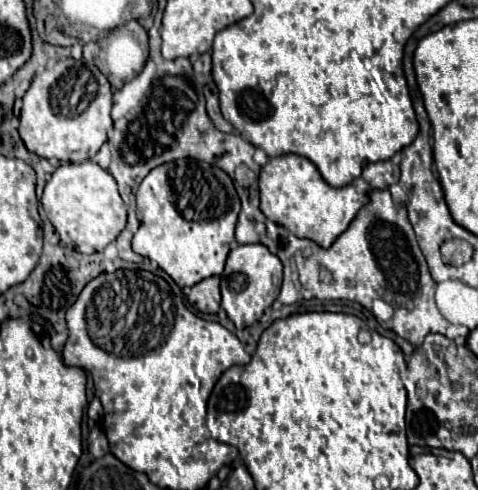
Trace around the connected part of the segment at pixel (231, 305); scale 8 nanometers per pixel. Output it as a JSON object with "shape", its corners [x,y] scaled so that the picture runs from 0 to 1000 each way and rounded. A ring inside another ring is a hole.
{"shape":[[[523,496],[498,500],[473,529],[473,549],[460,569],[464,631],[490,655],[494,667],[519,667],[548,647],[548,639],[573,618],[590,582],[590,537],[552,500]]]}

